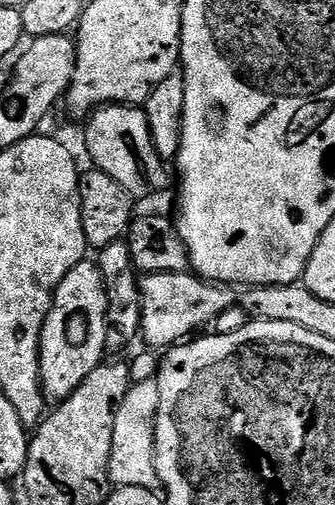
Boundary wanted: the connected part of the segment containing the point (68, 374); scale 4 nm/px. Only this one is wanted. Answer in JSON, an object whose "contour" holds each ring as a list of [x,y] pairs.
{"contour":[[[84,259],[65,275],[55,290],[39,340],[43,391],[51,399],[65,399],[104,360],[107,348],[107,288],[94,260]]]}

